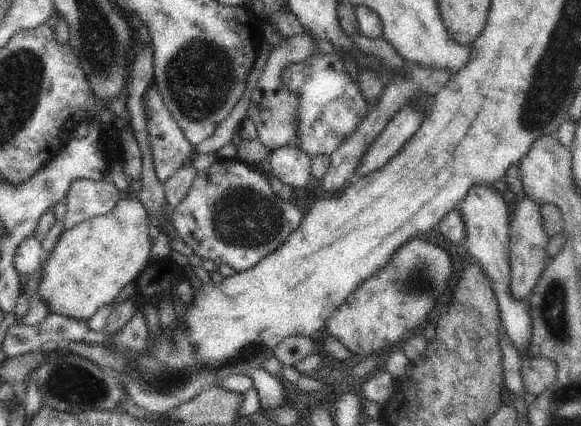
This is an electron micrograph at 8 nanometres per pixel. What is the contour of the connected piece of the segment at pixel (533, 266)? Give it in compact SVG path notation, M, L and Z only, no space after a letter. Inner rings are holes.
M524 196L509 214L510 292L516 300L524 300L530 296L532 288L538 284L540 274L550 261L546 254L550 237L543 228L540 206L541 202Z

